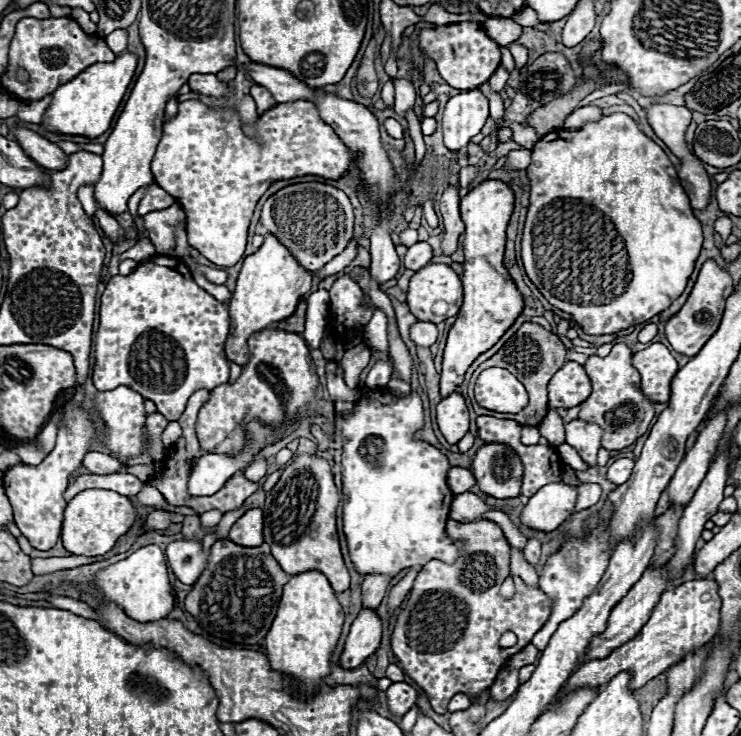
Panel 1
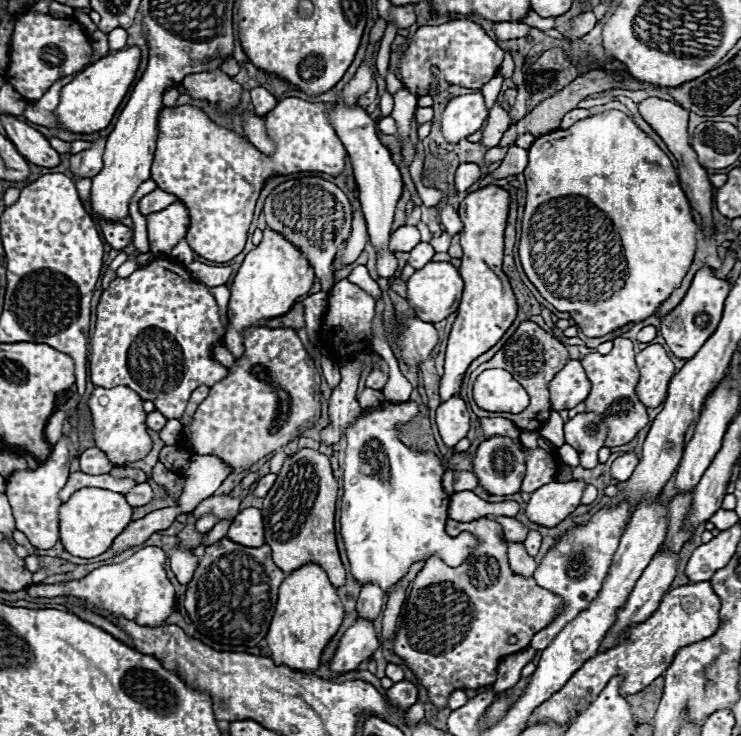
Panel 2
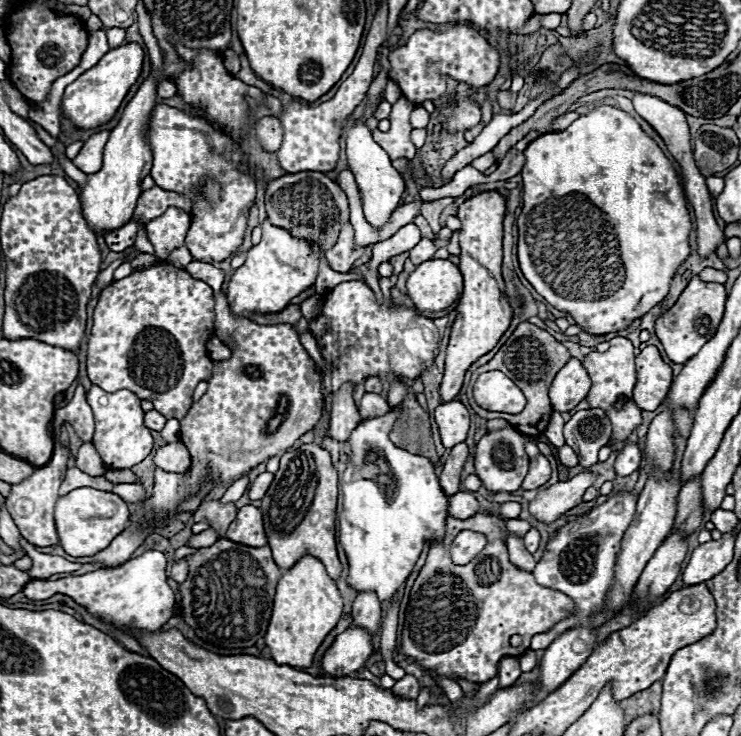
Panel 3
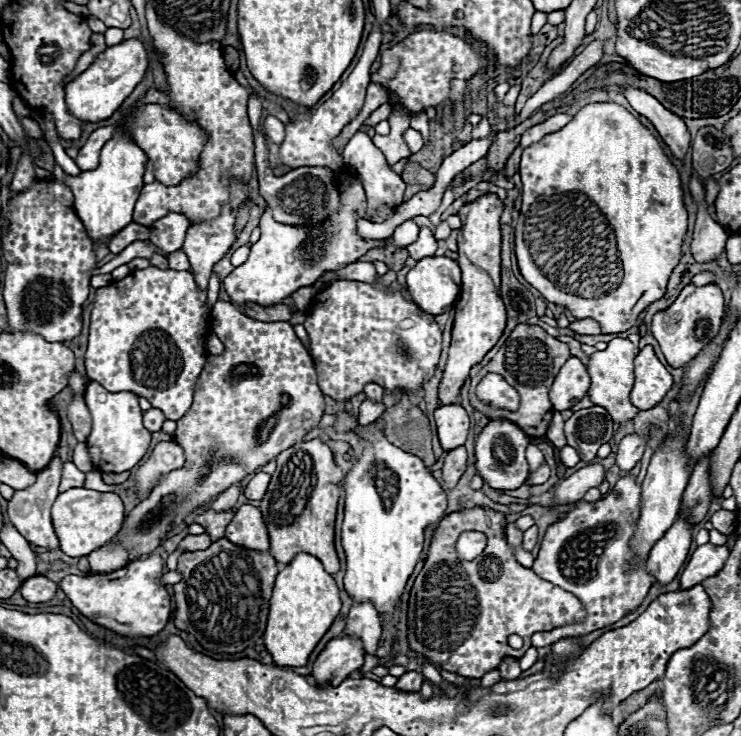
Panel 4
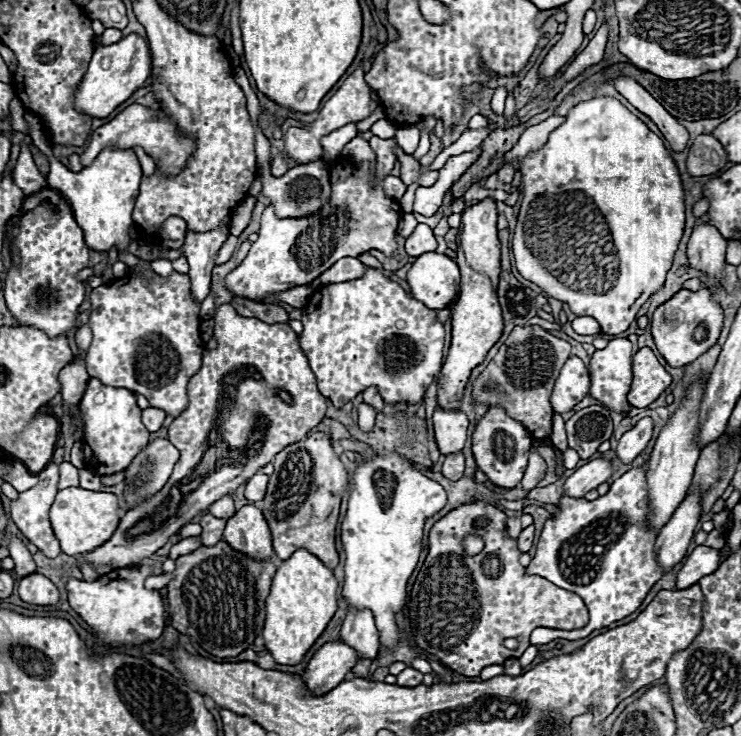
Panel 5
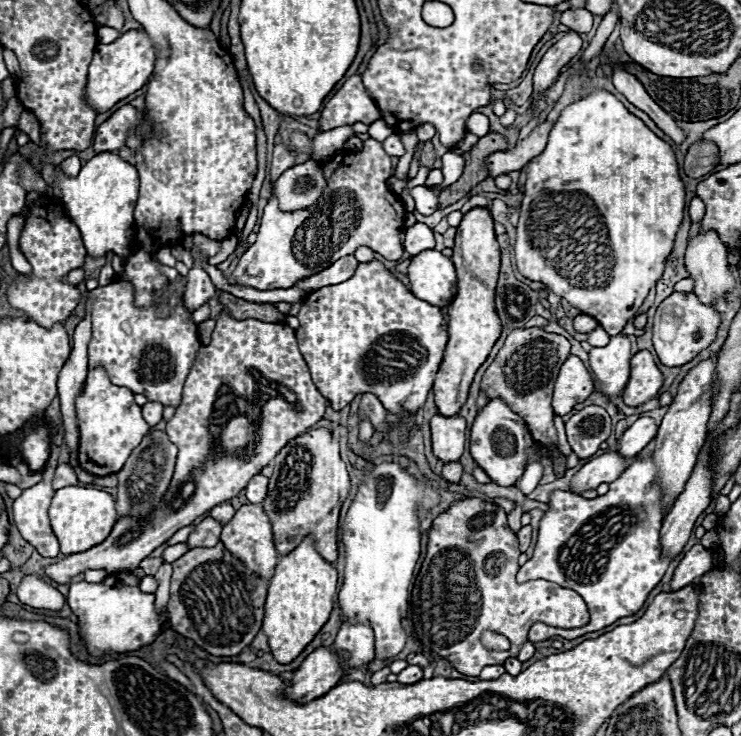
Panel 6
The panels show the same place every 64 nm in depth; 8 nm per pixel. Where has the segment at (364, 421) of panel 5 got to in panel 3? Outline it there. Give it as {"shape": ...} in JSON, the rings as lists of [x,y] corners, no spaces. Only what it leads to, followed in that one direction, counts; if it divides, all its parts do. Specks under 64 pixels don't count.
{"shape":[[[366,392],[362,402],[360,402],[360,416],[362,416],[362,420],[370,420],[374,416],[384,416],[388,410],[390,410],[388,402],[382,396],[378,396],[378,394],[368,394]]]}

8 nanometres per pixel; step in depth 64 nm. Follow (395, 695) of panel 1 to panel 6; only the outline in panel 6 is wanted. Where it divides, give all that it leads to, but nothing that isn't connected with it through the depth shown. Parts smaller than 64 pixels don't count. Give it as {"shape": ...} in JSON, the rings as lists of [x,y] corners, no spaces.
{"shape":[[[406,666],[400,674],[398,674],[398,682],[400,684],[414,684],[414,680],[422,680],[422,668],[420,666]]]}

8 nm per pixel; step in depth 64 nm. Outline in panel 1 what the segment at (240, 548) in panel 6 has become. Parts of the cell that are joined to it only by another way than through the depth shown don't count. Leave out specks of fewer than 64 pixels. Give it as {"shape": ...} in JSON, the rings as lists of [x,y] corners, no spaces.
{"shape":[[[252,508],[244,512],[230,528],[228,538],[240,546],[250,546],[250,548],[260,546],[264,542],[262,540],[262,510]]]}

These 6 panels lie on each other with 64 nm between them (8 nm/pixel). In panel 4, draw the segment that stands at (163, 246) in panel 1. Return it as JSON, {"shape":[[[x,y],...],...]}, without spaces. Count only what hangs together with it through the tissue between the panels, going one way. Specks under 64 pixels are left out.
{"shape":[[[172,212],[150,226],[150,242],[156,244],[162,252],[176,252],[182,248],[188,226],[190,222],[186,216]]]}

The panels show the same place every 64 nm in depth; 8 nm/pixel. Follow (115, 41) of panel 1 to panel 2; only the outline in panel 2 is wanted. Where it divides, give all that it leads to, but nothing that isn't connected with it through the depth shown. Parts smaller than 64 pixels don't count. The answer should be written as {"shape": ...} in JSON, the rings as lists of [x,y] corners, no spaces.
{"shape":[[[114,28],[110,34],[108,34],[108,44],[110,44],[110,50],[116,52],[116,50],[122,50],[126,46],[126,30],[124,28]]]}

